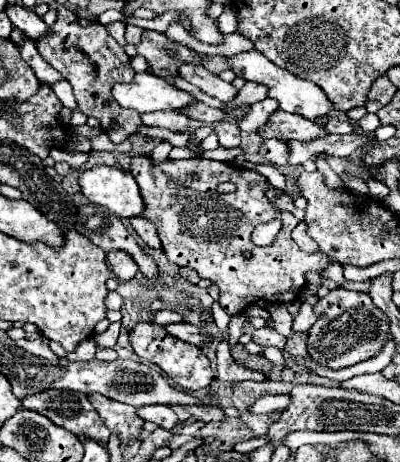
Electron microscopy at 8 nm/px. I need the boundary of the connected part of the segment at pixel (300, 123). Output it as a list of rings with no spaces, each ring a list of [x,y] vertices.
[[[276,110],[270,114],[264,126],[256,130],[264,140],[276,138],[276,140],[314,140],[316,136],[326,136],[322,126],[314,124],[312,120],[296,114],[288,114],[284,110]]]

